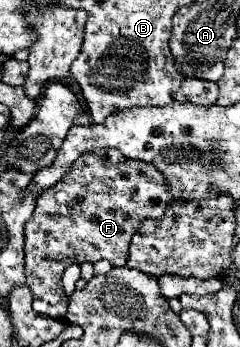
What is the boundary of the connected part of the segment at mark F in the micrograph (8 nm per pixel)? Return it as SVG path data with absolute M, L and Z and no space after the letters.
M115 148L81 154L73 162L71 170L55 186L43 190L43 194L37 196L35 214L25 224L25 272L27 286L31 288L35 298L33 310L51 318L65 318L67 296L61 286L61 276L67 264L97 262L103 258L109 260L113 266L125 266L129 242L139 224L147 218L161 218L173 200L175 198L171 198L167 180L149 162L131 160Z

